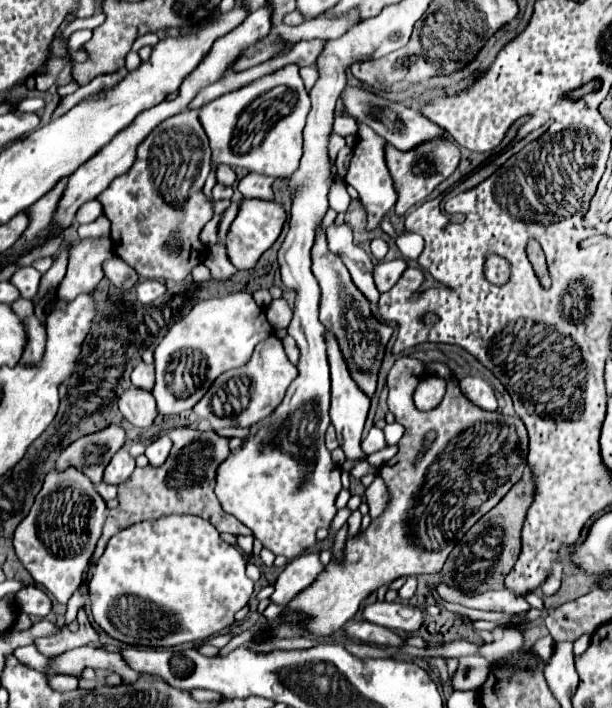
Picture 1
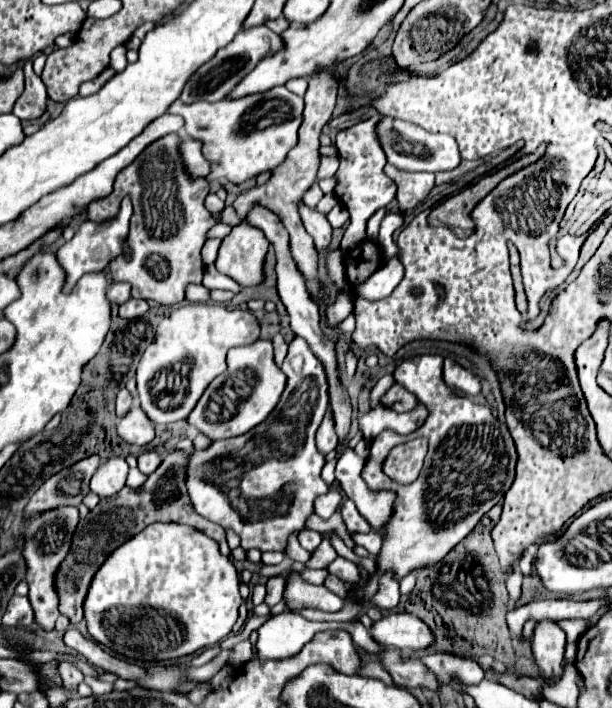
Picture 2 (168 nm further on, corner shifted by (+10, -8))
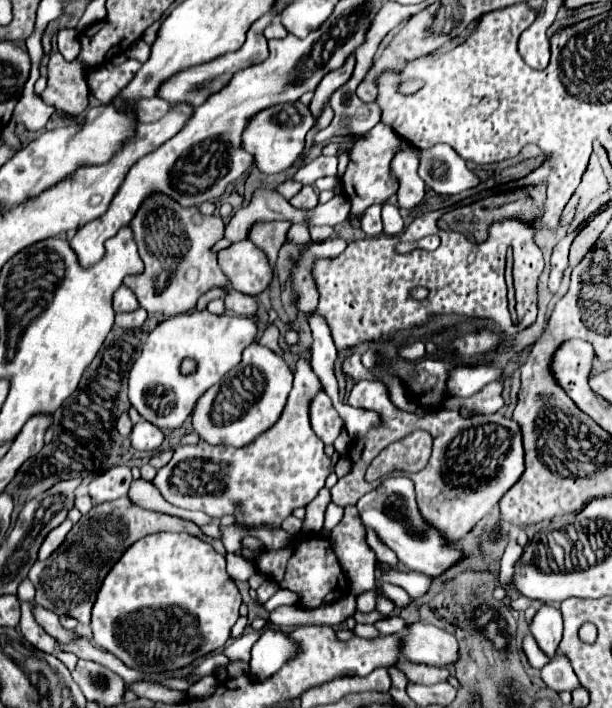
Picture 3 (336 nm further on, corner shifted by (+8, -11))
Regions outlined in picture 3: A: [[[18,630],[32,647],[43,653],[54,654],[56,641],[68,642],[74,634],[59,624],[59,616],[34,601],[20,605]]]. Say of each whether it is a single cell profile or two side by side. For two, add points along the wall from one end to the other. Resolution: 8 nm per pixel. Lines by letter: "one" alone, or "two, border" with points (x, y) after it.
A: two, border (32, 602), (31, 612), (34, 620), (56, 640)

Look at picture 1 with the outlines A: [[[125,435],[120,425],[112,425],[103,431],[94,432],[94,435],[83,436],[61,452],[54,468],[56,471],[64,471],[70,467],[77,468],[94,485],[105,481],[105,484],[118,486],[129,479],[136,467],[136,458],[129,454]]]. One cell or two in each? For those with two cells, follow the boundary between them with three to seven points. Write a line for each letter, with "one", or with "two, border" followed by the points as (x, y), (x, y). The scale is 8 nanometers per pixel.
A: two, border (125, 445), (110, 458), (104, 467), (102, 480)

